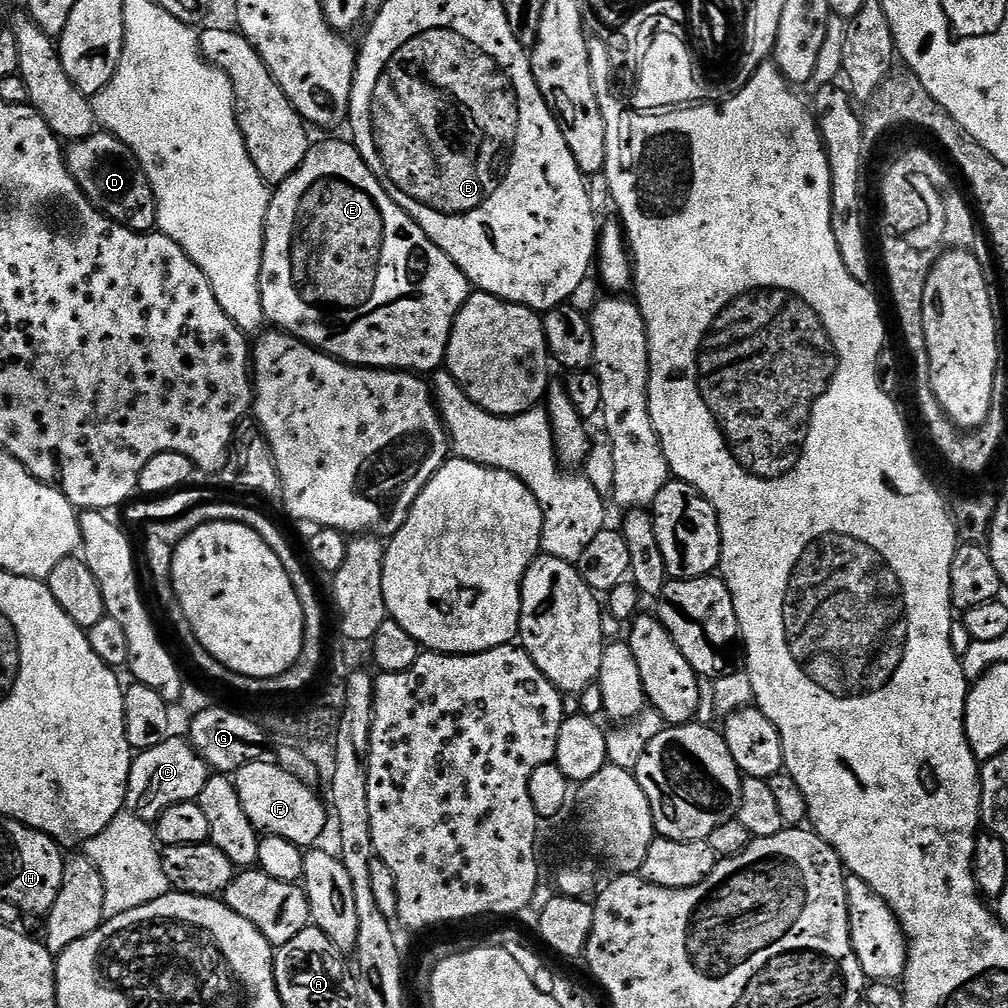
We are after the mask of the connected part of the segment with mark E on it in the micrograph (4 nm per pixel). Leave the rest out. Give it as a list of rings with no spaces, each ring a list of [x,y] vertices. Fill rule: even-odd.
[[[344,140],[313,143],[302,166],[298,166],[298,170],[294,170],[294,174],[290,174],[290,178],[282,181],[272,192],[272,201],[264,223],[264,253],[260,271],[264,319],[273,329],[286,332],[296,340],[333,356],[335,360],[341,360],[343,364],[354,364],[357,368],[391,368],[397,372],[417,374],[435,373],[445,363],[448,355],[448,343],[456,315],[460,313],[460,307],[468,301],[468,279],[466,274],[462,274],[460,267],[424,233],[422,226],[418,226],[418,222],[414,222],[414,218],[410,218],[410,214],[406,214],[402,206],[392,201],[390,194],[373,172],[372,165],[364,159],[356,145]]]

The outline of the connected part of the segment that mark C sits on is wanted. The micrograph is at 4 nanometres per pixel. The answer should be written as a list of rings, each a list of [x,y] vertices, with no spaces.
[[[170,735],[166,742],[158,742],[158,746],[150,746],[150,750],[135,753],[128,775],[126,808],[142,820],[155,822],[170,806],[200,799],[202,786],[206,786],[210,769],[192,745],[191,739],[181,736]]]

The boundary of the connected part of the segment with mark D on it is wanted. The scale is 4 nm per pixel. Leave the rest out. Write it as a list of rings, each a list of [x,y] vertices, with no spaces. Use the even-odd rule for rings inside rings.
[[[97,130],[91,136],[81,140],[73,140],[67,145],[66,159],[70,174],[76,177],[76,183],[84,191],[90,203],[94,205],[104,216],[108,216],[116,224],[126,226],[132,232],[150,232],[156,228],[156,199],[154,190],[146,178],[146,174],[140,168],[140,164],[126,145],[117,136],[111,136],[109,132]]]

